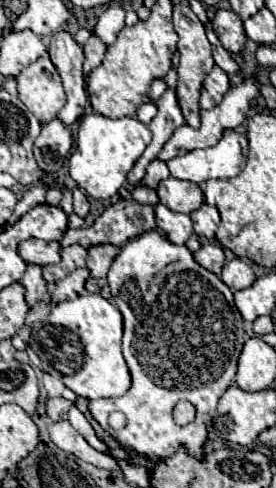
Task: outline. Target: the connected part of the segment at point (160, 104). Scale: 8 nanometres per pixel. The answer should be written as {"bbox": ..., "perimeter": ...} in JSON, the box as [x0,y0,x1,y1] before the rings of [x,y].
{"bbox":[128,89,184,189],"perimeter":[[[168,89],[155,104],[158,115],[148,123],[148,127],[152,131],[152,141],[146,147],[146,151],[142,153],[142,157],[136,161],[136,165],[132,167],[132,171],[128,173],[130,189],[138,187],[138,181],[144,177],[148,163],[156,159],[156,153],[162,149],[162,145],[168,141],[168,137],[174,133],[174,129],[184,125],[184,117],[180,113],[180,107],[176,105],[174,89]]]}

